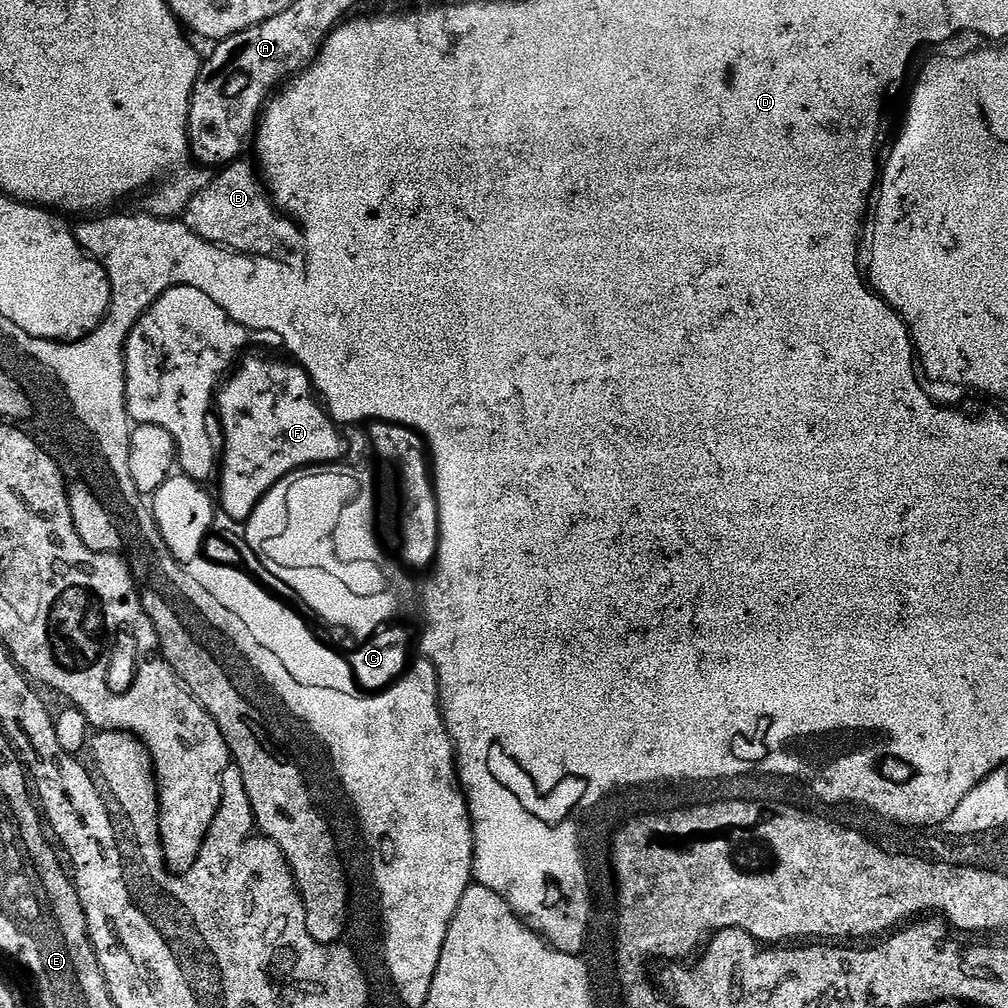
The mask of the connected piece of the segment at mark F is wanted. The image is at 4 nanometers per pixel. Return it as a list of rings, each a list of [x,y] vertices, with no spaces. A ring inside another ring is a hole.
[[[262,356],[243,360],[218,392],[222,429],[218,497],[220,507],[226,507],[235,520],[247,520],[257,502],[268,495],[268,484],[292,468],[292,464],[327,462],[336,452],[342,452],[335,430],[326,427],[328,421],[308,400],[308,380],[304,380],[303,368],[294,362],[283,368],[275,358]]]

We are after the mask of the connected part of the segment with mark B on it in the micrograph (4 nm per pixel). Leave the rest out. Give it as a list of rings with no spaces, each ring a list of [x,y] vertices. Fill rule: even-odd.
[[[241,158],[221,167],[216,174],[220,176],[213,175],[209,179],[208,185],[189,202],[186,210],[182,213],[183,227],[187,231],[198,234],[198,238],[202,238],[206,242],[219,244],[221,248],[225,248],[230,243],[236,245],[236,248],[256,253],[286,252],[289,249],[297,249],[298,237],[295,228],[288,223],[284,214],[269,208],[268,202],[264,198],[264,193],[268,189],[259,171],[251,163],[248,165],[246,160]]]

